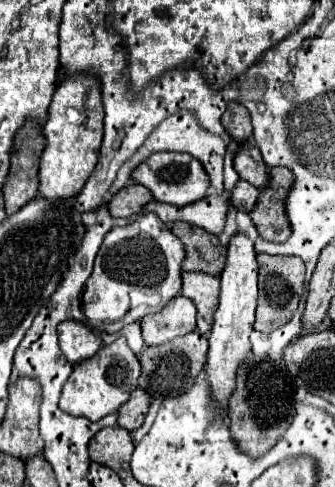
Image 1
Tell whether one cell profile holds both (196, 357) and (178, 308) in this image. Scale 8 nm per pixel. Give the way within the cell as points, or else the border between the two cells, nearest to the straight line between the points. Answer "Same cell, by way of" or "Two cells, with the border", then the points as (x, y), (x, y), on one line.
Two cells, with the border (145, 347), (157, 346), (158, 344), (169, 342), (174, 338), (185, 336), (190, 332), (195, 332), (197, 329)

